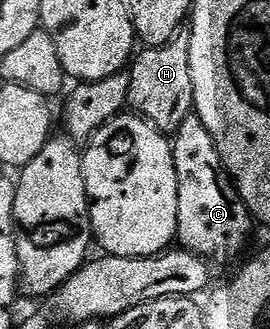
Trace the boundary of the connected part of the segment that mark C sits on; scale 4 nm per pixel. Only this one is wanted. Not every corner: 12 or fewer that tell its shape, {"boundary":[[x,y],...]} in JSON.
{"boundary":[[192,114],[173,136],[177,243],[233,259],[253,216]]}

